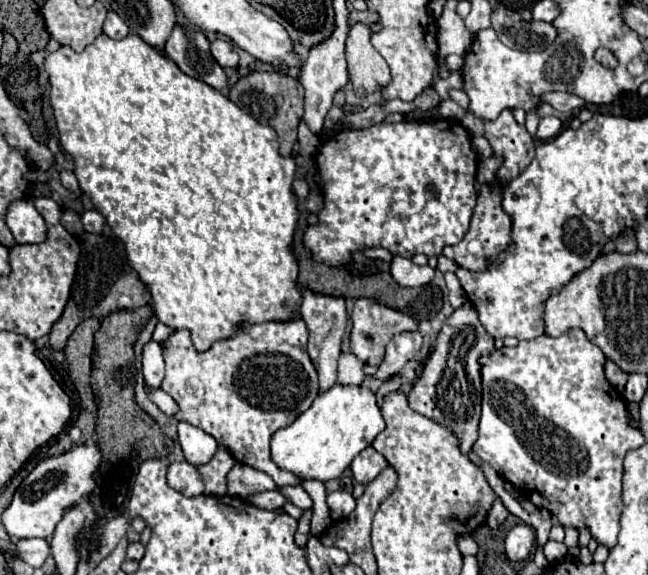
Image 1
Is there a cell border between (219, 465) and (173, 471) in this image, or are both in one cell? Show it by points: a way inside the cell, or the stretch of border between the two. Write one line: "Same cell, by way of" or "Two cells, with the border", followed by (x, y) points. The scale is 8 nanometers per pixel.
Two cells, with the border (197, 467), (199, 475), (202, 477), (202, 482), (204, 483), (205, 493)

